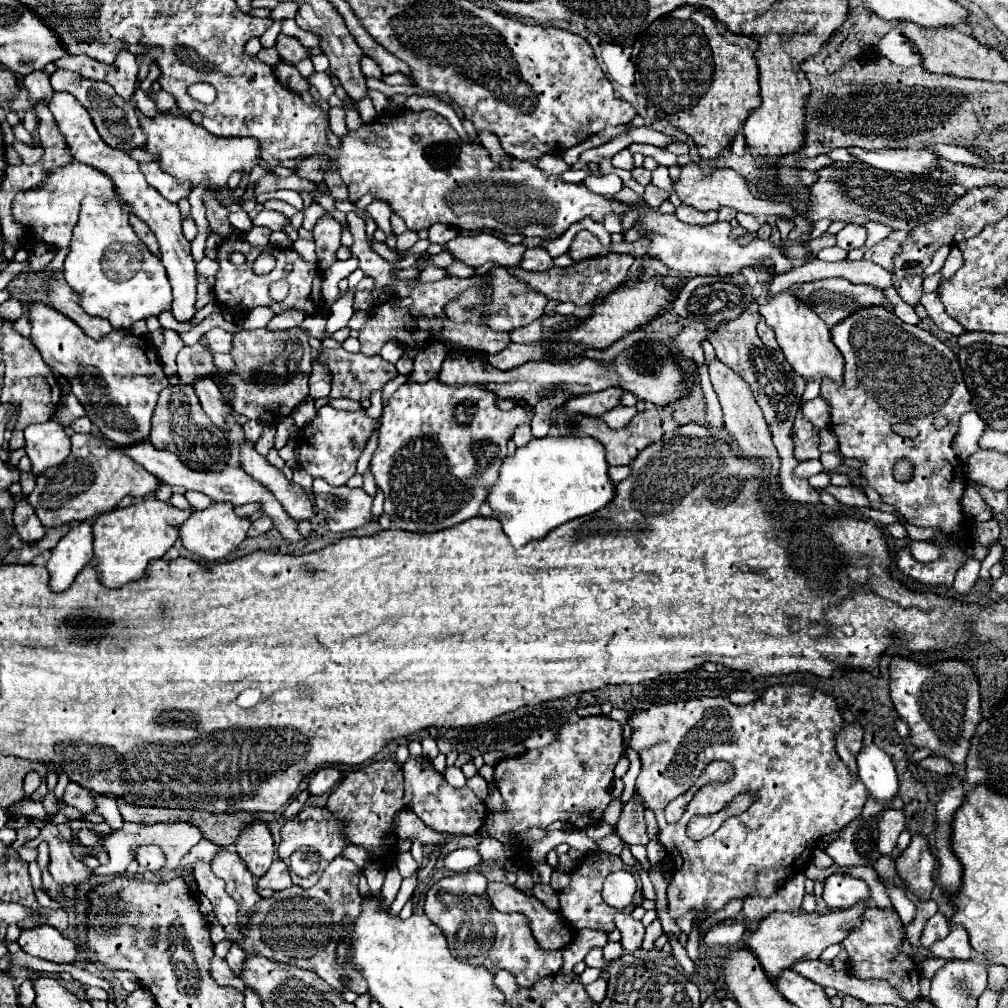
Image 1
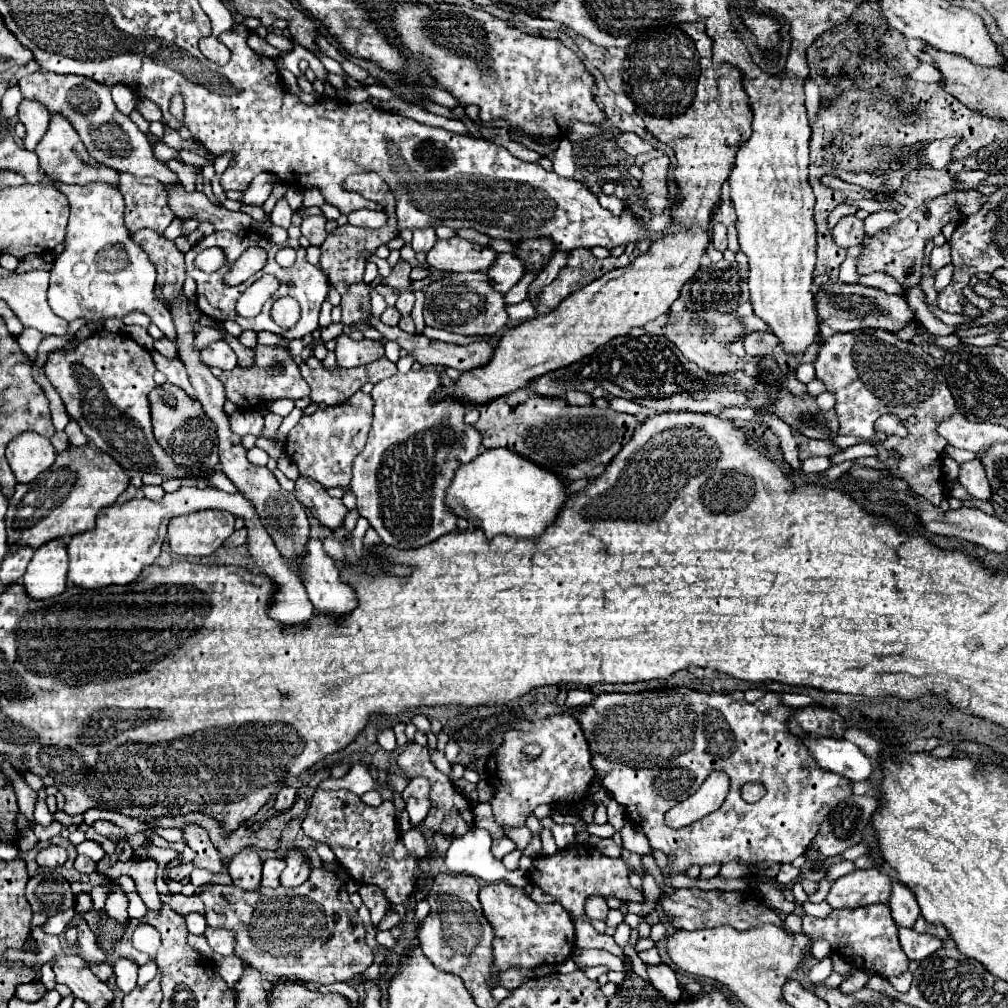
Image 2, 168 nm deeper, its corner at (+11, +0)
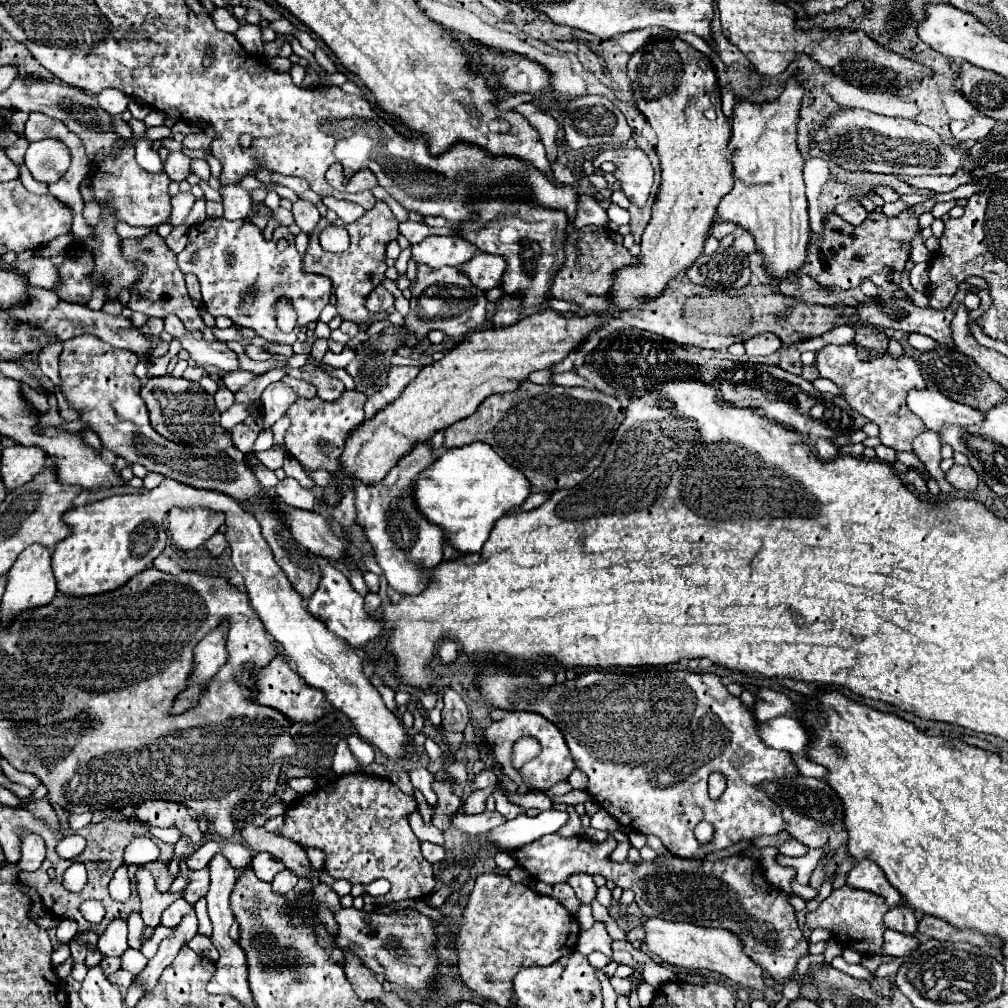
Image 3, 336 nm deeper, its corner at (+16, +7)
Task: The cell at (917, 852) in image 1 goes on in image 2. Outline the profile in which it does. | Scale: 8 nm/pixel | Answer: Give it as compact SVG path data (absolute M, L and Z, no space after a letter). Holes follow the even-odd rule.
M893 879L893 893L891 893L889 907L891 907L893 921L899 927L911 929L913 923L919 919L919 905L917 905L915 895L905 885L901 885L897 879Z

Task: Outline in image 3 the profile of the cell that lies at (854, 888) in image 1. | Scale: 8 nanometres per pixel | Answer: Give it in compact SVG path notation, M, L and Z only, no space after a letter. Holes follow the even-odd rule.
M872 860L856 862L850 868L850 872L846 874L846 886L878 894L878 896L882 896L886 900L888 906L896 906L896 904L904 902L900 892L896 892L892 888L892 884L888 884L882 868L876 862L872 862Z

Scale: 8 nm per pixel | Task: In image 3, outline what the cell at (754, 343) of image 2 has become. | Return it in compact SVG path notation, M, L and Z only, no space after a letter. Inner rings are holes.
M762 332L744 342L746 356L770 356L782 348L782 340L772 332Z

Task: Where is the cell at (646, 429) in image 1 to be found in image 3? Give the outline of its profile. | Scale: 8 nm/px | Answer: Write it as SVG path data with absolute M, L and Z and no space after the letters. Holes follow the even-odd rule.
M528 380L520 384L518 390L512 394L494 394L488 396L478 410L446 428L444 446L446 448L460 448L472 442L486 442L490 444L508 464L524 472L532 484L532 492L546 492L546 490L560 490L560 488L574 488L586 476L590 476L596 466L604 460L604 454L624 420L624 408L614 396L606 396L602 392L592 392L588 388L564 388L564 386L538 386Z

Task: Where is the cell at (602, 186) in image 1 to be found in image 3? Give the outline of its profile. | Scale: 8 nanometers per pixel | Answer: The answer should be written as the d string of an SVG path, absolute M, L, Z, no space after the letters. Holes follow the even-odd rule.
M610 204L608 206L608 218L610 218L610 222L614 222L614 224L628 224L630 222L630 214L628 214L628 210L622 210L618 204Z

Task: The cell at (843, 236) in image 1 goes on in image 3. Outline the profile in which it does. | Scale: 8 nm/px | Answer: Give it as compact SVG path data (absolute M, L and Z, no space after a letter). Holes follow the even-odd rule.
M848 200L848 202L838 204L834 212L836 212L842 220L846 220L846 222L850 222L850 224L854 224L854 226L862 224L864 218L866 218L866 214L868 214L868 212L864 210L864 206L862 206L860 202L856 202L856 200Z

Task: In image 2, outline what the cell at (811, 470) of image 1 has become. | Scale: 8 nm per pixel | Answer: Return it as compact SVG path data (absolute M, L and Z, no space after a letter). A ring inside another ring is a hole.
M809 457L803 461L803 471L805 473L823 473L831 467L829 457Z

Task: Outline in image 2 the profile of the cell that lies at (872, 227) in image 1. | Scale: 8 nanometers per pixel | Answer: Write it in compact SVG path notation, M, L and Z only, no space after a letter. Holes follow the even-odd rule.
M879 211L879 213L873 213L865 219L865 231L869 235L873 235L881 229L887 229L889 225L893 225L897 221L899 221L899 215L895 211Z

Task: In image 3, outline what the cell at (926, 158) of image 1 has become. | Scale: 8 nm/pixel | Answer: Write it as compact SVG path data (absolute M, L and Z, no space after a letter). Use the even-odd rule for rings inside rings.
M976 116L972 120L952 120L950 122L950 132L956 142L966 142L966 140L980 140L984 138L994 126L992 118L986 116Z

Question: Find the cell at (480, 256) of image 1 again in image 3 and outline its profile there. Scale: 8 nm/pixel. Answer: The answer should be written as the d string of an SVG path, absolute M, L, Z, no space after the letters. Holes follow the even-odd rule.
M428 236L412 246L412 258L416 264L432 268L462 266L474 258L480 250L460 236Z

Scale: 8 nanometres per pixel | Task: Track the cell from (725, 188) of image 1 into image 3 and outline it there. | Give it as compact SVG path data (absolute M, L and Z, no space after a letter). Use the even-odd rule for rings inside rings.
M612 148L604 150L598 158L594 158L594 166L600 168L602 162L616 164L616 180L622 182L622 192L630 198L632 204L644 206L648 202L652 190L654 168L650 158L640 148Z

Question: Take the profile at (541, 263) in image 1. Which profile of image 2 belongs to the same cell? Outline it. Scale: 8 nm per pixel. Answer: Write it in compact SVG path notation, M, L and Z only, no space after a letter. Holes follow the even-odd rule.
M499 253L493 261L493 267L487 269L487 275L497 291L507 293L523 277L523 271L525 265L521 259L517 259L513 253Z

